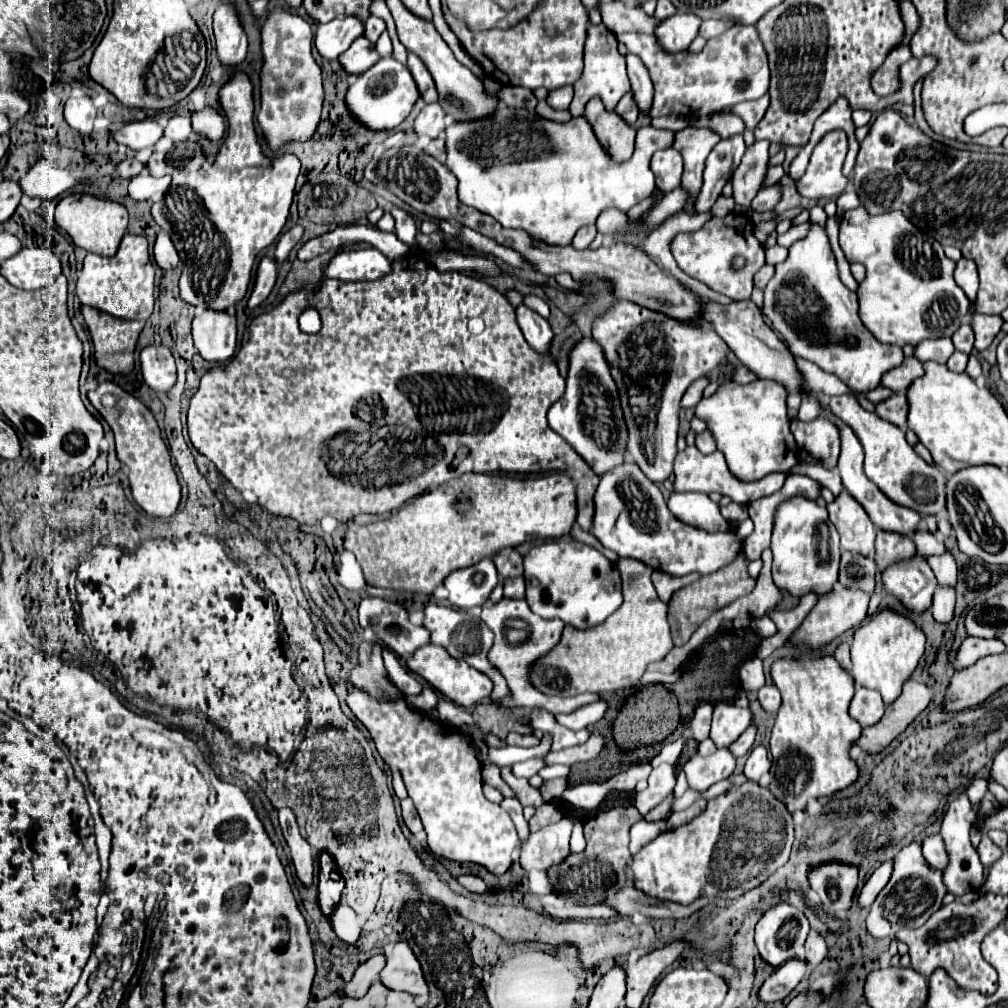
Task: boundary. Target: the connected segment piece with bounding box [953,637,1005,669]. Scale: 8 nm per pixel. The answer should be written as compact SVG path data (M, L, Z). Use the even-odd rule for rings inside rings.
M967 637L963 641L963 645L957 651L957 659L955 659L955 669L965 669L973 663L977 663L981 657L987 655L995 655L999 651L1005 651L1005 645L1001 643L1001 639L977 639L977 637Z

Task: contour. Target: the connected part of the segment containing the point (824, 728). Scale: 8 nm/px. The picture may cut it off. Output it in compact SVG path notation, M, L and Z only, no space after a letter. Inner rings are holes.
M811 657L801 661L779 659L777 663L773 663L771 675L773 675L773 683L781 691L783 705L781 711L777 713L777 721L769 741L769 751L773 757L773 767L771 767L773 781L769 789L779 801L785 803L789 813L807 811L807 803L811 799L833 797L835 793L851 787L861 775L861 769L849 757L853 743L861 735L861 725L849 715L849 703L855 693L853 677L833 657L815 657L815 659Z

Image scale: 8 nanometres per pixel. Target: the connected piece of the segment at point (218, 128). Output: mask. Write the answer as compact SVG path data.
M203 107L201 111L195 111L191 117L191 125L193 131L197 135L203 135L205 139L209 139L211 143L219 143L223 139L225 133L225 119L223 115L213 109L213 107Z

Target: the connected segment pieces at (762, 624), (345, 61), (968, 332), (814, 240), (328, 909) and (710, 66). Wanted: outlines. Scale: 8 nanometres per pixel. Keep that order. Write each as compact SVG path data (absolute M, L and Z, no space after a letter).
M769 617L755 619L755 621L753 621L753 627L755 627L755 631L757 631L761 637L773 637L773 635L777 633L777 627L775 627L775 623L773 623Z
M363 37L357 39L357 43L353 43L345 53L341 53L339 61L347 73L361 75L379 61L379 53L375 45L367 37Z
M963 323L951 339L953 339L953 343L955 343L955 349L957 349L957 351L971 353L971 351L973 351L973 341L975 341L975 339L973 339L971 323Z
M821 225L789 247L789 259L777 265L777 275L765 287L765 315L789 343L791 353L837 375L851 391L867 393L881 385L881 377L903 363L903 349L879 343L859 319L857 295L841 279L829 237Z
M321 853L319 861L321 861L321 871L319 871L319 907L321 907L323 915L329 919L333 915L335 907L341 901L345 883L341 879L333 859L327 853Z
M737 23L723 35L709 39L699 53L691 51L667 53L657 43L655 35L645 35L645 33L623 33L617 35L617 39L635 55L641 55L645 65L653 65L653 69L649 69L655 87L653 105L649 109L651 117L661 117L671 113L683 117L707 117L741 101L759 99L769 89L767 51L755 27Z

